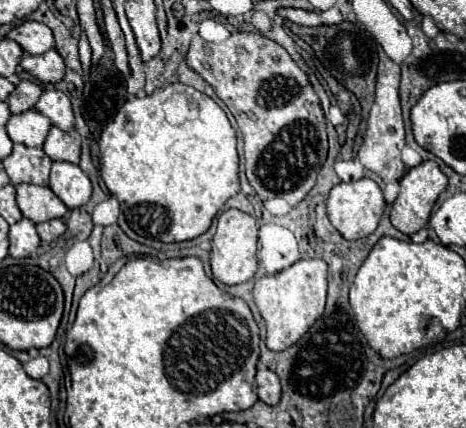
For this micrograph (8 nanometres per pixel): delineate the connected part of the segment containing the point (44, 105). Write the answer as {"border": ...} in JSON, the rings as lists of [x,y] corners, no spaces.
{"border":[[[45,89],[35,105],[35,109],[39,113],[43,113],[45,117],[51,119],[51,123],[55,127],[61,127],[63,131],[71,131],[75,125],[75,117],[73,117],[73,109],[71,109],[71,101],[63,91],[57,89]]]}

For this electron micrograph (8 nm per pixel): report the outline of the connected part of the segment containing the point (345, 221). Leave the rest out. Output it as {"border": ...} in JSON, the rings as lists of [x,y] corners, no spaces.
{"border":[[[359,179],[359,181],[349,181],[349,183],[337,183],[331,189],[329,199],[327,199],[329,221],[347,241],[363,239],[363,237],[371,235],[377,229],[383,211],[385,211],[385,199],[383,199],[383,193],[381,193],[379,185],[373,179]]]}

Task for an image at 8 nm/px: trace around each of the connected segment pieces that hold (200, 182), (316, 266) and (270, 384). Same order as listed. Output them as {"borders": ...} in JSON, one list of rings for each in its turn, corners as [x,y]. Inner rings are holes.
{"borders":[[[[173,83],[173,85],[167,85],[163,89],[157,89],[155,93],[151,95],[145,95],[145,97],[133,97],[129,101],[125,101],[121,105],[121,109],[117,111],[115,119],[103,129],[101,137],[99,137],[99,149],[101,149],[101,179],[103,183],[107,185],[109,193],[119,201],[121,205],[121,211],[125,213],[125,219],[129,223],[129,227],[141,235],[141,237],[147,237],[147,239],[157,239],[157,241],[163,241],[163,243],[179,243],[179,241],[187,241],[187,239],[195,239],[199,235],[203,235],[209,227],[211,227],[211,221],[213,217],[217,215],[217,211],[225,205],[227,199],[235,197],[239,193],[239,177],[237,177],[237,167],[239,167],[239,157],[237,157],[237,139],[235,139],[235,129],[231,127],[225,111],[211,99],[207,97],[205,93],[197,91],[195,87],[189,87],[189,85],[183,85],[183,83]]],[[[299,259],[277,275],[265,275],[255,281],[255,305],[267,325],[267,349],[285,351],[309,331],[323,315],[327,295],[327,263],[321,259]]],[[[259,369],[257,377],[253,383],[253,389],[257,397],[267,403],[267,405],[277,405],[281,399],[281,385],[279,385],[279,377],[271,371],[271,369]]]]}

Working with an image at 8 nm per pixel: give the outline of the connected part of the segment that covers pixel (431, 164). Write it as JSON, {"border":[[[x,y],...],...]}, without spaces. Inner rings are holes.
{"border":[[[423,161],[421,165],[409,169],[403,179],[401,179],[401,191],[395,199],[395,203],[391,205],[391,225],[395,229],[399,229],[401,233],[405,235],[413,235],[421,229],[427,227],[429,223],[429,215],[431,215],[431,209],[439,197],[439,193],[447,187],[447,177],[441,173],[441,169],[437,167],[435,161]]]}

